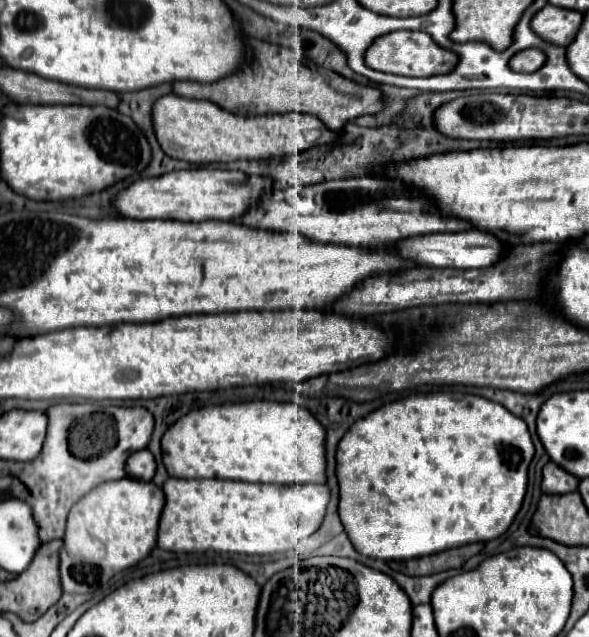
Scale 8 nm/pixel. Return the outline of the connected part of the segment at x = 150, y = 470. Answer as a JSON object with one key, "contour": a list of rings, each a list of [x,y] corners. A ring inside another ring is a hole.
{"contour":[[[145,448],[141,452],[133,452],[125,464],[125,472],[129,478],[137,478],[137,480],[145,480],[149,482],[155,474],[155,460],[153,454]]]}

